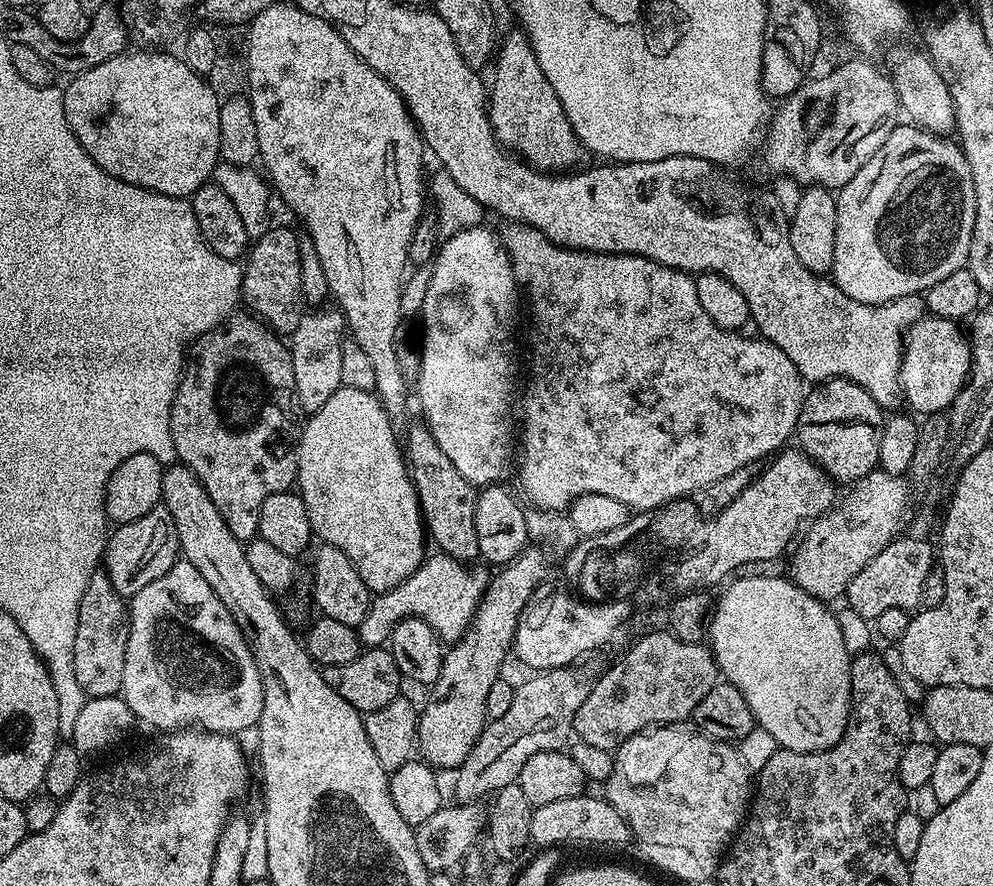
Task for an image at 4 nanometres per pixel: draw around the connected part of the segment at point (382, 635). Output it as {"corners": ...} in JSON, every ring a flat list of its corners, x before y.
{"corners":[[443,554,435,555,429,555,420,568,398,586,373,595,370,610,366,618,362,618,358,629,360,643,365,649,387,645,394,626,411,616,429,624,444,642,455,642,468,633,480,608,480,601,488,590,489,573,472,568,476,566,469,566,463,560]]}

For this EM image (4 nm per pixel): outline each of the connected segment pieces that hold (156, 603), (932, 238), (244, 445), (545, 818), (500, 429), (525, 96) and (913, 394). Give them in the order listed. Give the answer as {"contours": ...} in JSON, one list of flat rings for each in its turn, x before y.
{"contours":[[[183,558,177,559,176,564,170,566,170,570,166,570,166,574,162,574,162,578,150,582,150,586,142,586,142,590,138,590,138,594,130,597,128,641,126,642,126,670,122,674,120,692,122,693,123,700,128,704,133,717,137,721,145,720,146,723,160,728,156,730,184,730,189,726,195,726,197,729,206,732,220,732,222,735,228,736,231,734,241,734,240,732,246,731,247,728,255,729,259,725,260,715,262,714,264,690,262,688,262,678,256,680,256,672,259,670,258,666,244,668,244,672,240,672,240,640,243,637,244,635,242,635,234,622,230,610,226,610,226,606,217,598,214,590,210,590,210,585,206,583,206,578,202,578,202,574,198,574,198,570,194,570,194,566,190,566,188,560]],[[911,122,901,123,835,199,837,232,830,276,854,302,885,304,903,296,919,296,967,265,976,199,968,160,955,139,936,136]],[[233,314,229,316,221,327,215,328,212,332,200,337,191,349,190,359,187,361,184,375,172,403,170,430,174,438,176,460,190,469,200,479,206,494,210,494,210,502,214,502,214,506,218,506,218,514,222,514,226,526,230,526,230,534,234,534,234,538,238,538,242,542,247,542,258,533,258,518,262,515,262,502,266,502,266,498,270,494,287,492,296,484,296,446,300,438,302,420,299,420,301,417,298,415,296,387,294,386,294,366,292,365,292,353,289,345,285,341,283,344,280,341,283,339,255,315,240,315]],[[599,795,575,796,574,798,558,798,558,802,546,802,546,806,535,806,532,809,530,818,530,834,532,844,541,849,565,846,564,844,624,844,630,840,630,825,613,804,609,804,607,799]],[[485,226,468,227,454,234,453,236,445,239,443,244,439,247,438,253,434,258,434,263,431,265,432,277,430,278,429,289,426,290,424,309,422,311,422,319,424,318,424,345,418,348,419,355,419,369,414,376,414,392,420,395,420,408,424,411,424,416,422,416,423,421,428,425,428,429,434,434,434,440,438,442,438,446,442,446,442,454,446,454,446,458,450,458,450,462,454,462,454,466,457,467,458,472,466,478,466,482,470,482,473,486,496,486,508,475,513,475,514,472,514,461,518,456,518,388,516,392,516,344,512,341,512,331,516,328,516,292,518,296,518,285,516,283,516,275,512,269,512,260,508,256,508,252,504,248,501,237,496,236,491,232,490,229,484,228]],[[522,30,509,33,508,39,499,45,495,64,492,80,490,76,488,117,497,140,525,164,542,172,560,174,575,169,586,156,586,149,574,134,574,126,570,126,566,110,562,110,562,102,554,94,554,86,546,82,528,35]],[[928,314,907,329,900,387,903,399,908,399,913,413,947,413,954,398,969,383,972,374,972,346,965,329,963,332,960,327,955,320,944,320,940,316]]]}

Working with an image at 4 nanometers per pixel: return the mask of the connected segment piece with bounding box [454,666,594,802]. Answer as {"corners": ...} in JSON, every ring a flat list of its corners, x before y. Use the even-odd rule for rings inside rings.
{"corners":[[580,666,532,674,525,684,515,685,516,693,510,710,506,710,502,718,485,723,484,732,470,754,455,769,457,801,480,802,483,796,491,797,502,786,519,781,526,758,534,758,534,754,543,752,561,751,573,739,578,706,586,702,594,683,594,676,576,667]]}

